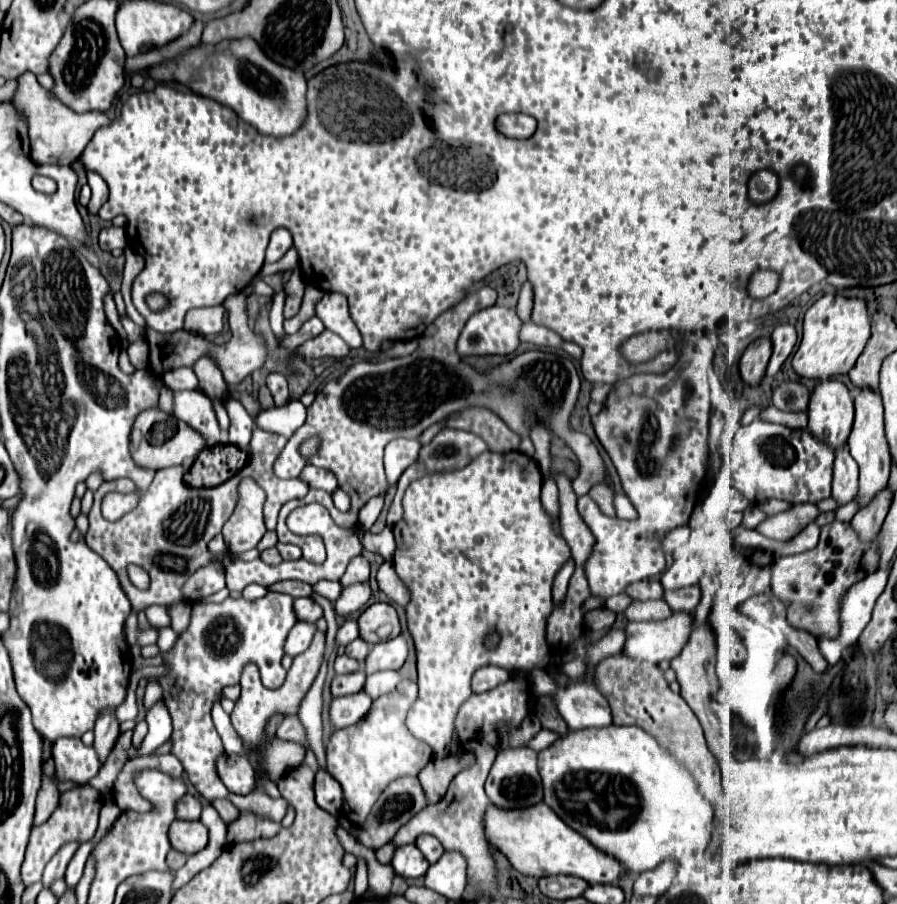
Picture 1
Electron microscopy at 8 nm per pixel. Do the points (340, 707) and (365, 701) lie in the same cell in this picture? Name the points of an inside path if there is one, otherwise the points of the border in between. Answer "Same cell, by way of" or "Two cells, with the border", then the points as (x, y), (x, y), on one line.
Same cell, by way of (352, 705)

